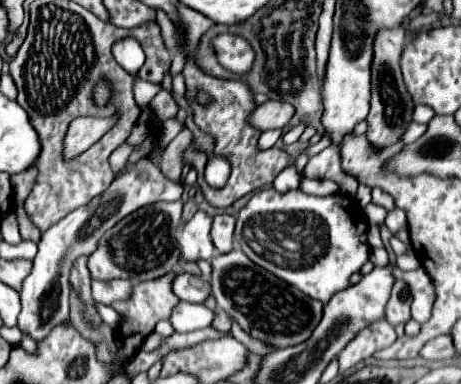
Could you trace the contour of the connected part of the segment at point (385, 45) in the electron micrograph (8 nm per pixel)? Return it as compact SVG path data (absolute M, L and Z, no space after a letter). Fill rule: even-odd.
M398 25L394 29L382 29L376 33L374 39L374 57L372 57L372 107L366 117L368 121L368 131L366 139L370 141L372 147L384 149L402 139L406 133L408 125L412 123L412 113L414 113L414 101L404 85L402 71L400 71L400 57L402 49L406 43L406 33L404 27Z

